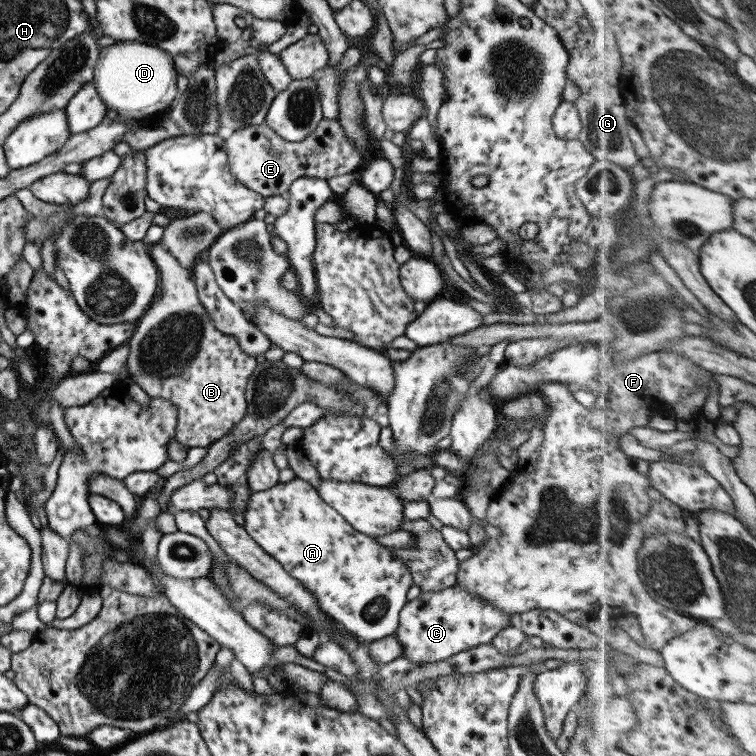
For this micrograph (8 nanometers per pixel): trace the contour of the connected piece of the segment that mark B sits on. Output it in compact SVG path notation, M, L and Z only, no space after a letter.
M162 243L148 244L148 254L159 270L160 288L149 307L136 321L134 334L127 340L129 355L127 370L131 379L141 386L151 398L169 400L177 408L175 439L184 447L209 448L215 440L220 440L247 411L245 392L247 382L257 367L256 359L239 347L233 336L220 332L209 319L204 305L200 302L196 283L190 269L185 269L176 258L164 248Z

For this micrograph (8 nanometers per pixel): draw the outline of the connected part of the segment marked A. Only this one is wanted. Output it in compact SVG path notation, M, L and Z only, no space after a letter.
M296 477L268 490L252 492L243 515L246 520L243 527L245 532L264 552L275 558L292 578L299 580L306 591L314 595L317 605L332 621L365 643L395 634L399 625L399 612L407 603L408 589L414 586L410 569L375 537L354 530L334 508L318 496L318 492L308 482Z

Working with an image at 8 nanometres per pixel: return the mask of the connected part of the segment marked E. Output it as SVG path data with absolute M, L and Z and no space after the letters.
M338 118L335 120L323 119L318 124L318 127L314 129L314 132L311 132L304 140L298 142L285 141L273 128L266 126L265 123L261 123L257 126L235 130L226 137L225 143L231 171L245 187L255 190L264 198L289 192L290 185L298 178L314 177L327 179L333 176L342 176L359 169L365 162L361 152L346 136Z

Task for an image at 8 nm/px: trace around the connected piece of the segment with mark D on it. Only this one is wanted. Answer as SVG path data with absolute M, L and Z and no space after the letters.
M118 41L113 46L100 48L92 81L108 111L116 111L120 118L139 120L146 116L156 118L170 108L176 98L177 75L174 61L168 52L138 41Z

